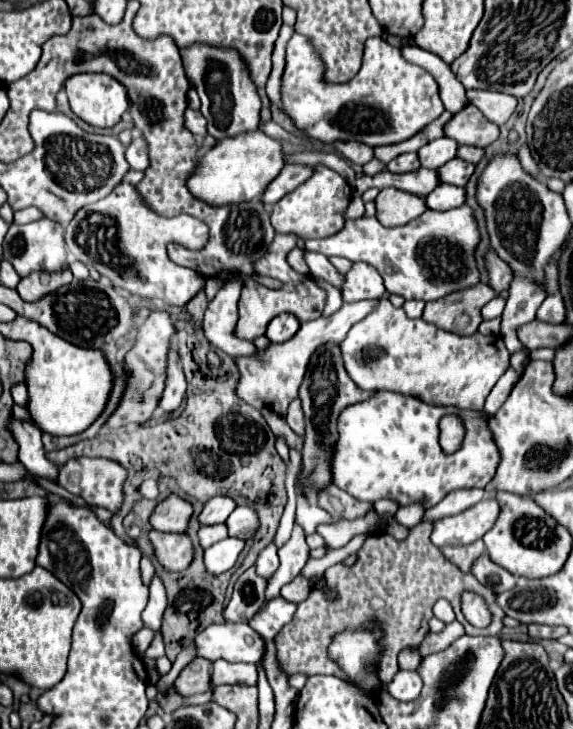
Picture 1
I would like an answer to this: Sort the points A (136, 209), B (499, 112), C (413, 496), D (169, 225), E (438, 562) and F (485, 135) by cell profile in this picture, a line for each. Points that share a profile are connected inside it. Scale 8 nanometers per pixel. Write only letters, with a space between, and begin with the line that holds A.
A D
B
C
E
F

